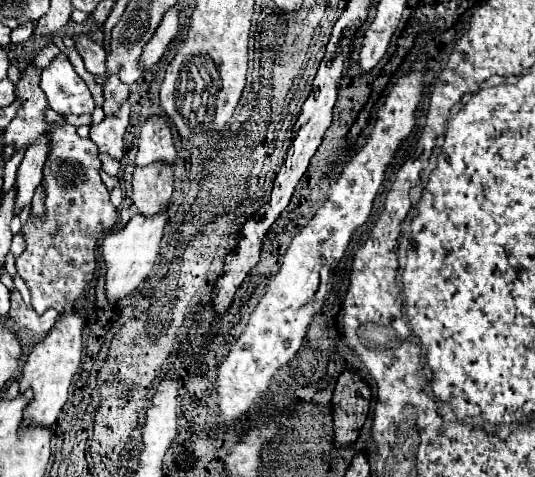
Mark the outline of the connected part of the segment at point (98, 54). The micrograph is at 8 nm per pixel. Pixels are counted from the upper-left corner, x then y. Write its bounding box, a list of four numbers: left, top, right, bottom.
[74,33,106,75]

